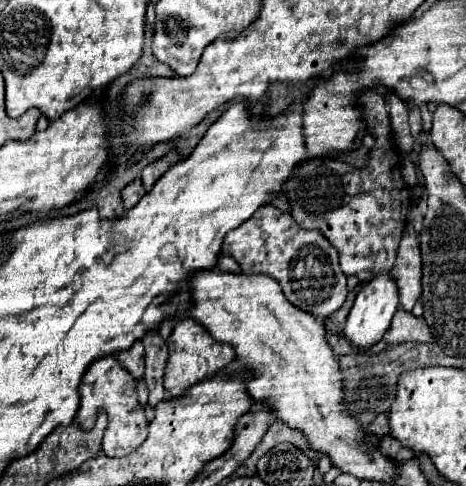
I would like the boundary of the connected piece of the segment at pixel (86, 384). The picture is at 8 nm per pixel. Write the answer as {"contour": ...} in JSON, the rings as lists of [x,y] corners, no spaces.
{"contour":[[[114,356],[96,360],[88,368],[88,372],[84,374],[82,384],[80,384],[80,396],[82,396],[82,402],[80,402],[76,424],[82,430],[92,430],[92,426],[96,424],[98,410],[104,410],[108,414],[108,428],[106,428],[104,440],[102,440],[102,448],[104,448],[106,456],[126,456],[146,440],[148,420],[138,402],[136,380],[130,376],[130,372],[126,372],[126,368],[122,368],[118,364],[118,360]]]}

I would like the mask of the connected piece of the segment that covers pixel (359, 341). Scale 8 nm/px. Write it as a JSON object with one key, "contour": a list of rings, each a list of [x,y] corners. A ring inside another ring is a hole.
{"contour":[[[390,274],[376,276],[372,282],[362,286],[362,290],[356,296],[356,302],[348,314],[346,326],[344,326],[344,336],[346,340],[356,348],[356,350],[368,350],[376,342],[382,340],[384,332],[388,330],[394,312],[398,310],[398,288],[394,288],[394,282],[390,280]]]}

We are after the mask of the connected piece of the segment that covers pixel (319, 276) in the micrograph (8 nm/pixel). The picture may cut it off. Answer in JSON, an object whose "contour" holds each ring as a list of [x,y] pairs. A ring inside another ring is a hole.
{"contour":[[[270,204],[262,206],[258,212],[254,212],[254,216],[250,220],[246,220],[242,226],[228,232],[224,238],[224,252],[234,256],[234,260],[240,264],[240,270],[244,274],[266,274],[266,276],[274,278],[282,286],[282,292],[290,304],[294,304],[296,308],[300,308],[316,318],[328,318],[346,300],[346,294],[348,294],[346,276],[340,270],[336,248],[320,232],[300,228],[296,224],[296,220],[292,218],[292,214],[280,212],[276,206],[270,206]]]}

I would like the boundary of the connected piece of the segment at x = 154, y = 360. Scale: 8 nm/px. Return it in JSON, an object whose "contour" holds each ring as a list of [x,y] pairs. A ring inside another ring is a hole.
{"contour":[[[150,334],[146,340],[142,340],[142,344],[146,348],[144,380],[146,380],[148,390],[150,390],[150,402],[148,404],[152,408],[156,408],[156,404],[160,400],[164,400],[164,396],[166,396],[162,380],[164,380],[164,370],[166,370],[166,362],[168,362],[168,346],[160,338],[160,334]]]}

